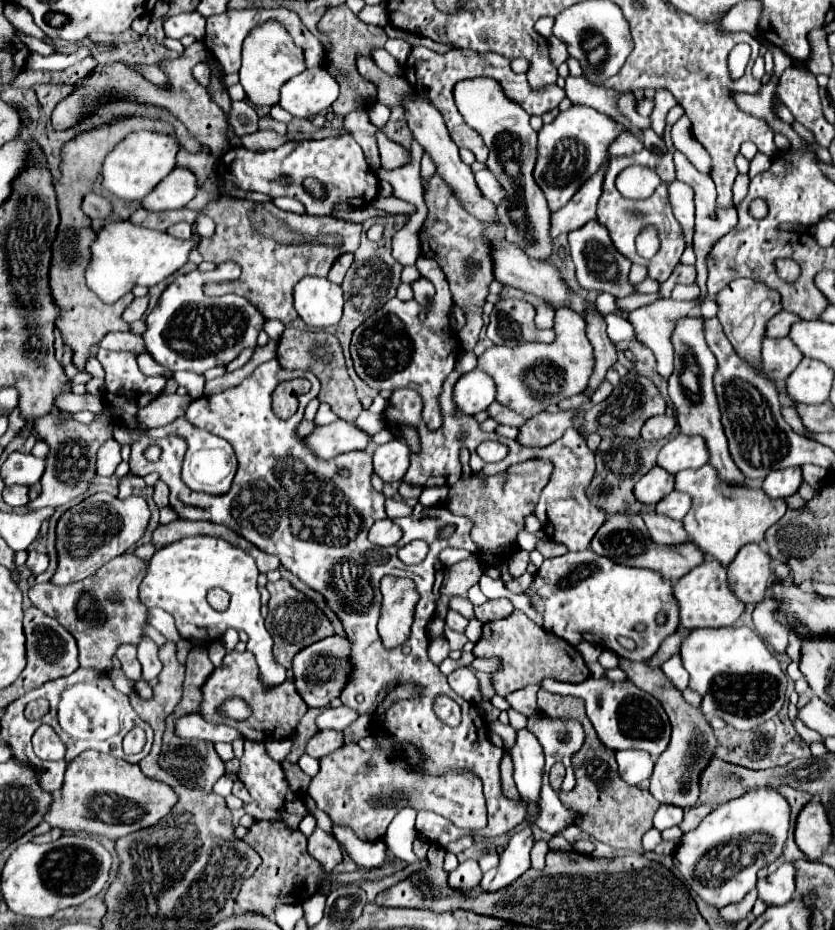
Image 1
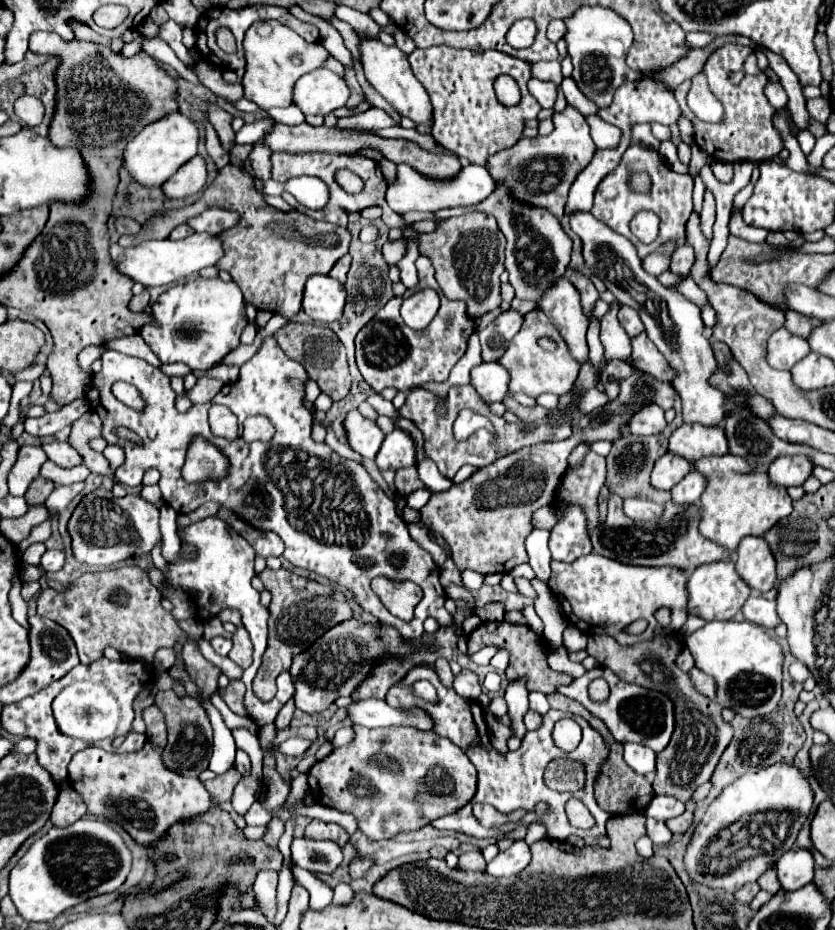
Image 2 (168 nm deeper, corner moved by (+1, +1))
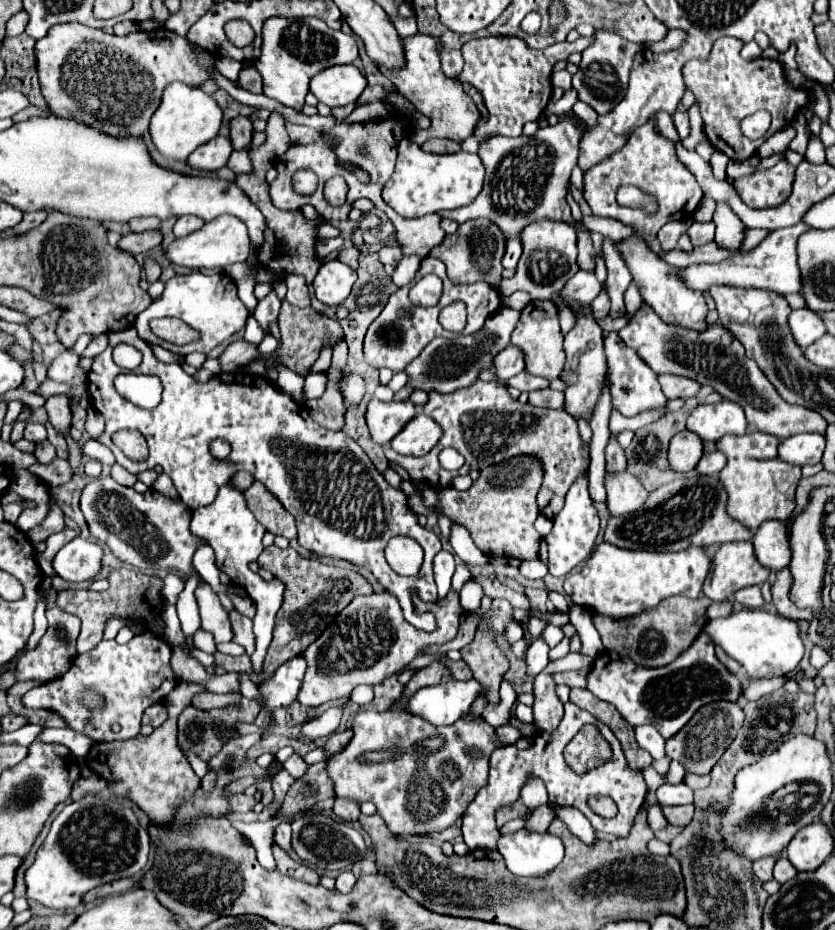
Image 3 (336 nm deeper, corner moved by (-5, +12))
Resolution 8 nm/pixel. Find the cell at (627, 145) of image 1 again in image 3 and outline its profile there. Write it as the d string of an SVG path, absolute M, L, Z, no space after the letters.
M577 101L573 106L573 112L588 125L596 125L598 114L588 104Z

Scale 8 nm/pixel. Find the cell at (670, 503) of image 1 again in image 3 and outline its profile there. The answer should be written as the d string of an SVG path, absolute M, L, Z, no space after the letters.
M712 451L712 453L702 455L702 459L700 459L700 463L696 465L696 469L698 469L698 473L702 473L702 475L716 475L716 473L722 471L724 465L726 465L724 453L722 453L722 451Z

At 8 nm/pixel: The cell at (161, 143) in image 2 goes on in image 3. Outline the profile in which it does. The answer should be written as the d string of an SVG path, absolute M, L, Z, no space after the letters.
M170 83L164 89L164 101L160 103L160 109L152 115L150 121L150 135L156 145L156 149L170 157L170 159L188 159L188 155L218 135L218 129L222 125L222 109L220 105L204 93L200 87L188 87L184 83Z

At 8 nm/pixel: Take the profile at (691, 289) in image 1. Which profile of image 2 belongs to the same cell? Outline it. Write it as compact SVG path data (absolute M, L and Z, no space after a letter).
M706 190L704 194L703 207L700 213L700 227L709 242L712 240L713 225L716 219L716 203L713 194Z

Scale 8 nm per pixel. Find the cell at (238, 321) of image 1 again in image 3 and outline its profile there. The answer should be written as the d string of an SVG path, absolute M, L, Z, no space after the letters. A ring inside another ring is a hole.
M194 271L190 275L176 275L176 277L168 279L166 287L164 287L164 291L160 295L160 299L152 301L152 305L136 317L136 329L138 329L138 335L144 341L148 341L152 345L160 345L160 347L164 347L164 349L168 349L168 351L178 353L178 355L184 357L184 355L188 355L192 351L202 351L202 353L212 351L218 343L222 343L224 339L228 339L234 333L238 333L246 325L248 315L250 315L250 311L238 299L236 285L234 285L234 281L228 275L224 275L224 273L220 273L220 275L202 275L202 273ZM152 317L178 317L184 323L188 323L190 327L198 329L202 333L202 337L200 337L200 341L190 343L190 345L182 345L182 347L166 343L166 341L158 339L150 331L148 323L150 323Z

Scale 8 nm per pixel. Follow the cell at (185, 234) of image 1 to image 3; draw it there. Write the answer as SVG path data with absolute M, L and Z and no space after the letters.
M180 217L178 221L176 221L176 225L174 225L174 235L176 237L186 237L186 235L190 235L194 229L190 227L190 217Z

